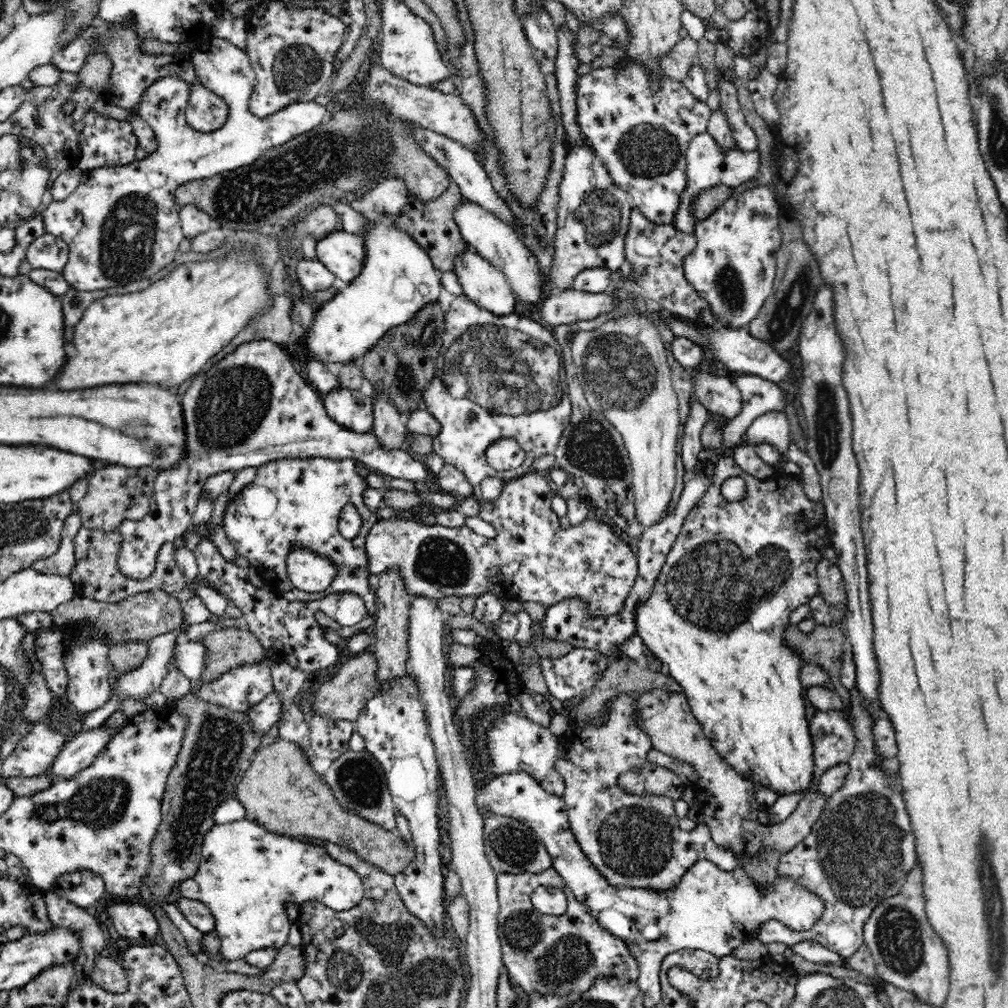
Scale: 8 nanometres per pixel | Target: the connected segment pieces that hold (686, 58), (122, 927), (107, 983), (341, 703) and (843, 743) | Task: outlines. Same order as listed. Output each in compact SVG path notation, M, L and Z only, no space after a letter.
M690 36L681 39L668 55L659 59L658 65L666 77L674 80L683 81L688 74L688 70L694 64L700 64L698 58L698 41Z
M120 901L106 907L106 912L116 932L124 939L153 940L158 936L159 924L145 903L141 901Z
M98 956L91 960L93 974L90 981L98 987L106 989L106 992L123 993L128 988L128 980L123 968L117 964L113 957Z
M369 649L356 654L341 665L336 674L315 692L315 700L312 705L313 718L326 718L326 720L355 721L359 712L368 700L376 695L378 690L378 677L376 677L376 655Z
M816 710L809 727L814 742L816 772L812 787L806 792L817 790L823 772L837 764L847 763L856 742L852 725L842 710Z

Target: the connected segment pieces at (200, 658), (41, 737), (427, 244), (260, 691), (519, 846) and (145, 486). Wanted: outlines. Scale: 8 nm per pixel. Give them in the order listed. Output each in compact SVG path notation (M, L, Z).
M184 637L177 640L173 648L176 669L192 681L202 679L206 654L208 654L208 648L205 644L201 641L189 641Z
M34 723L32 730L2 762L4 777L33 777L45 774L57 752L66 744L65 736L43 723Z
M452 181L439 197L428 202L420 202L416 198L412 198L394 217L394 226L420 244L426 254L430 256L436 270L440 272L454 273L457 261L465 254L464 252L469 252L470 246L465 242L457 221L454 219L455 208L463 198L459 186Z
M266 659L230 669L214 681L202 684L199 692L192 693L202 701L244 713L274 691L272 665L273 662Z
M488 812L483 818L485 853L496 873L539 873L552 867L545 844L538 835L520 820L501 813Z
M118 464L102 467L89 476L86 496L75 504L75 512L80 515L82 528L112 532L124 520L142 520L150 509L154 482L161 472L158 468L124 468Z

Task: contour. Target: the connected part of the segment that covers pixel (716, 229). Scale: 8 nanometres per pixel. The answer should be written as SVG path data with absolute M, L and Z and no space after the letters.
M754 185L742 194L729 196L714 214L696 223L694 235L697 245L683 261L683 275L691 290L706 302L714 318L719 318L730 328L748 327L772 292L777 271L776 254L782 238L780 212L780 203L772 189L766 185Z

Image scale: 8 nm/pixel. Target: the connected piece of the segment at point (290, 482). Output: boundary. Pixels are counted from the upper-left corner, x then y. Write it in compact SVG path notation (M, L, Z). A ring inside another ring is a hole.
M310 457L306 459L281 459L270 461L258 468L255 480L242 492L238 492L234 496L234 500L227 504L224 512L224 520L222 520L223 529L226 532L228 541L232 543L238 555L248 559L250 565L255 566L264 586L268 586L280 598L284 598L289 602L313 603L314 601L323 600L330 594L344 594L350 592L362 598L366 605L367 614L358 622L357 625L346 626L340 624L332 617L328 617L324 612L320 611L315 614L316 620L322 627L334 628L341 638L349 638L364 631L368 626L375 624L376 614L376 594L368 585L369 568L367 563L367 554L365 549L366 538L370 528L376 523L376 517L372 516L372 512L364 506L364 490L367 484L364 484L364 478L356 472L358 462L353 459L330 460L326 457ZM352 504L362 517L362 528L356 538L346 539L339 532L340 511L344 506ZM292 547L308 547L324 557L328 557L334 565L336 565L336 576L332 580L330 586L324 592L316 592L309 594L294 587L287 573L287 554Z

